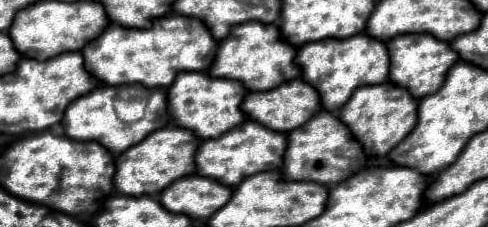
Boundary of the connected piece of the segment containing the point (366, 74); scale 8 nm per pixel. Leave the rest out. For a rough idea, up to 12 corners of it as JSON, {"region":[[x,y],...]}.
{"region":[[367,34],[297,48],[301,80],[321,108],[383,84],[385,42]]}

